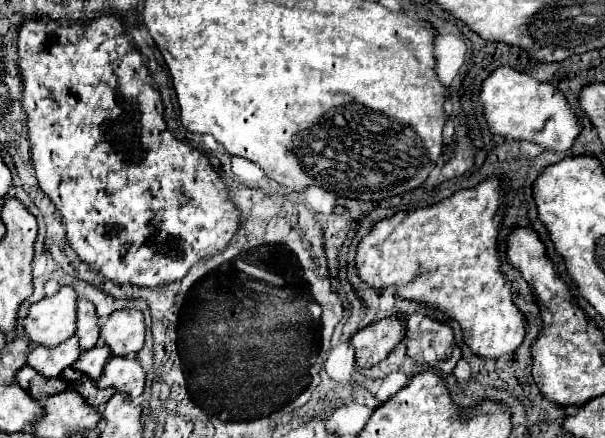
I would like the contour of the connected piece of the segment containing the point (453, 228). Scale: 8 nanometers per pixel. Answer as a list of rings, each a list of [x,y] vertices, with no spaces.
[[[487,178],[475,188],[459,190],[435,206],[399,212],[393,218],[379,220],[357,248],[357,272],[361,280],[371,284],[375,290],[393,286],[401,298],[425,302],[441,312],[447,312],[459,324],[469,324],[465,326],[465,342],[477,356],[501,358],[515,352],[525,338],[525,318],[501,272],[501,258],[497,250],[497,238],[507,208],[505,196],[507,192],[503,180]]]

